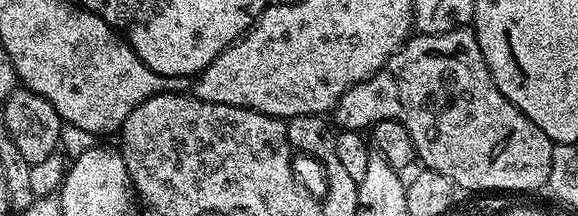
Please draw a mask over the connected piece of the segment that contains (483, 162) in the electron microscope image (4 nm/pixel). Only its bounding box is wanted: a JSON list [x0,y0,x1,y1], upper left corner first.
[333,26,553,192]

